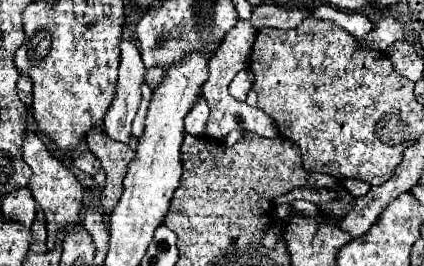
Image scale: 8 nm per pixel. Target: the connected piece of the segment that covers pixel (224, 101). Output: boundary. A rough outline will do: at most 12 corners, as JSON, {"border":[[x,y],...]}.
{"border":[[238,20],[210,58],[202,94],[210,104],[204,134],[242,128],[278,136],[260,108],[238,102],[228,84],[250,64],[256,30]]}

